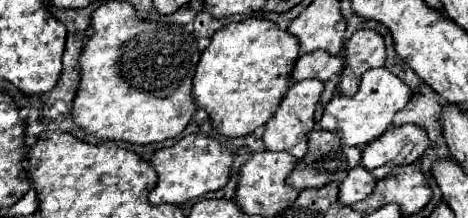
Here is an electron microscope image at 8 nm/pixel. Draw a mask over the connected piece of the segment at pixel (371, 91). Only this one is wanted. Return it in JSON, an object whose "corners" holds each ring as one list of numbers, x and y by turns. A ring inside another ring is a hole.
{"corners":[[386,67,380,69,372,69,368,73,364,73,360,89,354,97,342,97,336,95,324,109,322,119,316,123,318,129,322,131,330,131,330,133,338,133,340,135,340,143,342,145,354,145,354,147,364,147,366,143,370,143,372,139,380,137,388,125,392,123,392,117,398,109,402,109,408,99,410,99,412,91,408,85,404,85,394,73,390,73]]}

